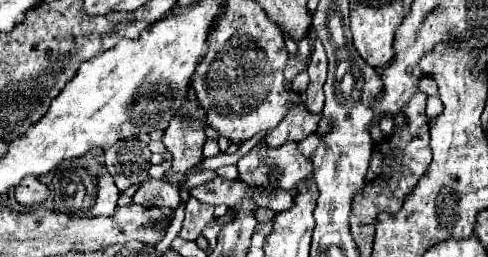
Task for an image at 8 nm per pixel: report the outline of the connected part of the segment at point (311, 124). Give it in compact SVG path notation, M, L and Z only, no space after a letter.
M297 104L295 108L291 108L291 112L287 112L287 116L283 118L283 124L279 124L279 128L265 134L263 142L267 142L267 146L271 146L271 148L279 148L291 140L299 142L299 140L307 138L311 132L315 132L317 124L319 124L319 116L311 116L311 112L307 112L307 108L303 108L303 104Z

